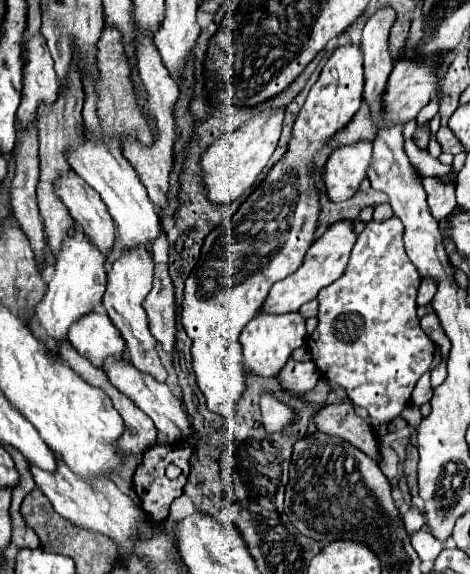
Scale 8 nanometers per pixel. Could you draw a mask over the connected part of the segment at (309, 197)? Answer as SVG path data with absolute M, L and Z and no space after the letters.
M358 44L338 46L338 48L334 50L334 54L326 60L326 64L324 64L324 68L322 68L322 72L320 72L320 78L318 78L316 84L312 86L312 90L310 90L310 94L308 94L308 98L306 98L306 104L302 106L302 110L300 110L300 114L298 114L298 120L296 120L294 130L292 130L292 140L290 140L290 146L288 146L288 154L270 170L268 178L248 196L248 200L238 208L238 212L236 212L230 220L224 220L218 228L214 228L214 230L208 234L208 238L204 240L202 256L200 256L196 268L192 270L192 274L190 274L188 280L186 280L184 300L182 300L182 326L184 326L186 334L188 334L190 340L192 340L192 370L194 370L194 374L196 374L196 384L198 384L198 388L202 390L202 394L204 394L204 398L206 398L206 408L208 408L210 412L214 412L214 414L220 414L220 416L224 416L224 418L232 418L232 416L236 414L236 404L238 404L238 400L242 398L242 394L244 394L244 390L246 390L246 376L244 376L242 368L240 368L240 354L242 354L242 348L240 348L240 342L238 342L240 332L242 332L242 328L258 314L260 304L262 304L262 302L266 300L266 296L268 296L268 288L272 288L274 282L284 280L286 276L290 276L292 272L296 272L296 268L300 268L300 264L302 264L302 260L304 260L306 250L312 246L312 236L314 236L314 232L316 232L318 210L320 210L320 206L318 206L318 192L316 192L314 182L312 182L312 176L310 176L310 170L314 168L314 160L312 160L312 158L314 158L314 154L320 152L320 150L328 144L328 140L332 140L332 136L334 136L340 128L344 128L344 124L348 124L348 122L352 120L352 116L358 112L358 108L360 108L360 104L362 104L362 90L364 90L364 54L362 54L360 46L358 46Z

